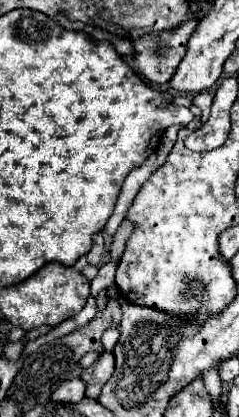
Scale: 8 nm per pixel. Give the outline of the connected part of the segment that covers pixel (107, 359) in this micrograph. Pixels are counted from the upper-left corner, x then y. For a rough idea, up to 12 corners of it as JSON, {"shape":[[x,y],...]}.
{"shape":[[111,351],[81,371],[87,383],[85,397],[97,399],[111,377],[115,359]]}

